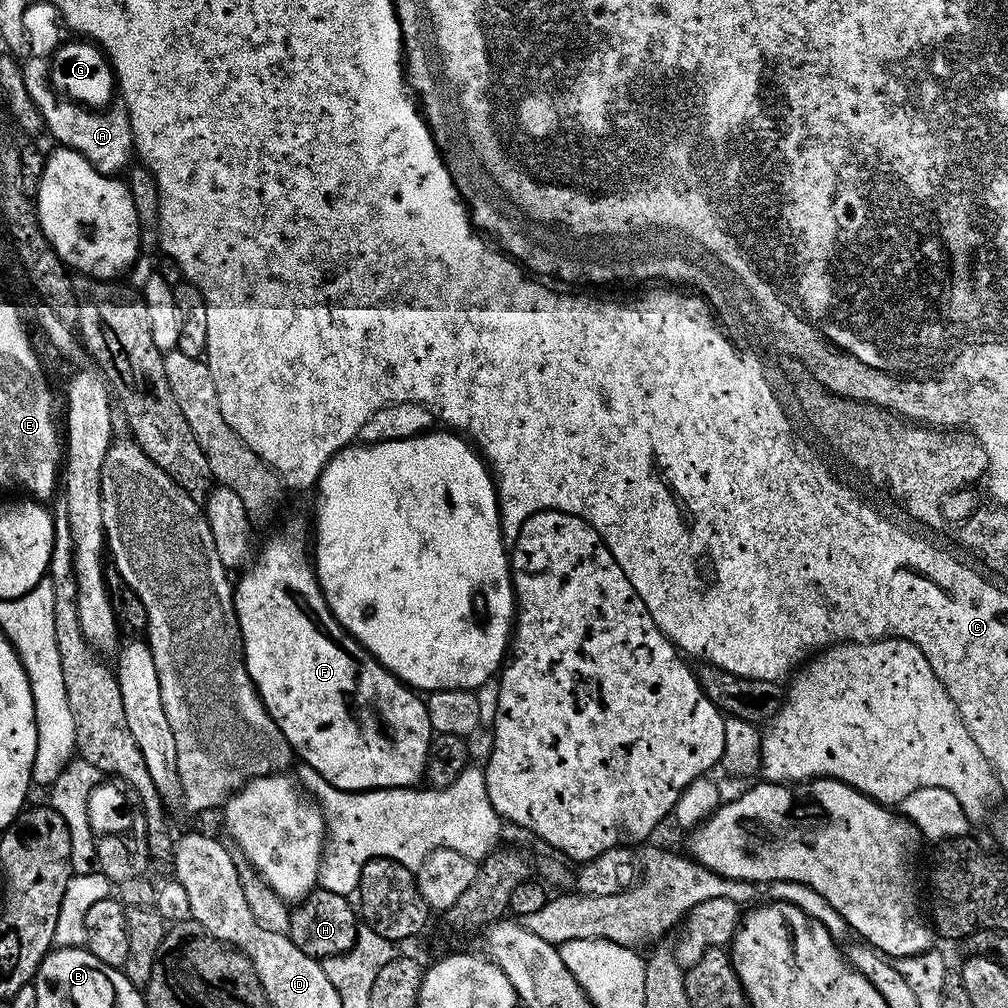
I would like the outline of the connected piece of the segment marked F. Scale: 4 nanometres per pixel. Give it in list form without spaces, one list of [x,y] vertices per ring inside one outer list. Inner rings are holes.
[[[304,512],[294,513],[281,526],[276,540],[265,542],[260,557],[258,557],[259,552],[255,557],[256,565],[252,569],[249,567],[243,573],[245,576],[241,578],[240,585],[235,585],[235,608],[243,640],[244,665],[247,666],[250,678],[256,684],[256,693],[260,696],[260,701],[266,706],[270,718],[276,723],[289,746],[292,747],[293,753],[299,759],[301,756],[305,760],[303,763],[307,767],[313,768],[330,786],[343,792],[378,792],[382,788],[416,788],[419,780],[423,781],[428,771],[428,751],[434,739],[428,705],[413,689],[406,684],[401,684],[395,678],[384,678],[381,684],[372,684],[365,692],[360,689],[360,660],[356,656],[363,657],[365,655],[364,647],[332,617],[332,611],[328,608],[324,592],[320,588],[320,578],[316,574],[314,556],[310,551],[313,540],[314,524],[309,513],[308,516]]]

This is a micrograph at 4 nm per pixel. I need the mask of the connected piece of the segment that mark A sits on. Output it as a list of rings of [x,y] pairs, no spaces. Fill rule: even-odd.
[[[58,34],[48,41],[34,36],[31,40],[33,39],[32,44],[36,47],[36,56],[23,61],[23,75],[30,98],[36,103],[47,134],[49,132],[57,140],[57,145],[73,148],[75,152],[82,154],[82,158],[96,167],[98,174],[115,177],[127,166],[128,159],[134,156],[132,123],[128,117],[126,98],[120,94],[120,86],[104,90],[104,104],[90,104],[82,98],[72,96],[54,82],[56,60],[64,52],[66,35]]]

